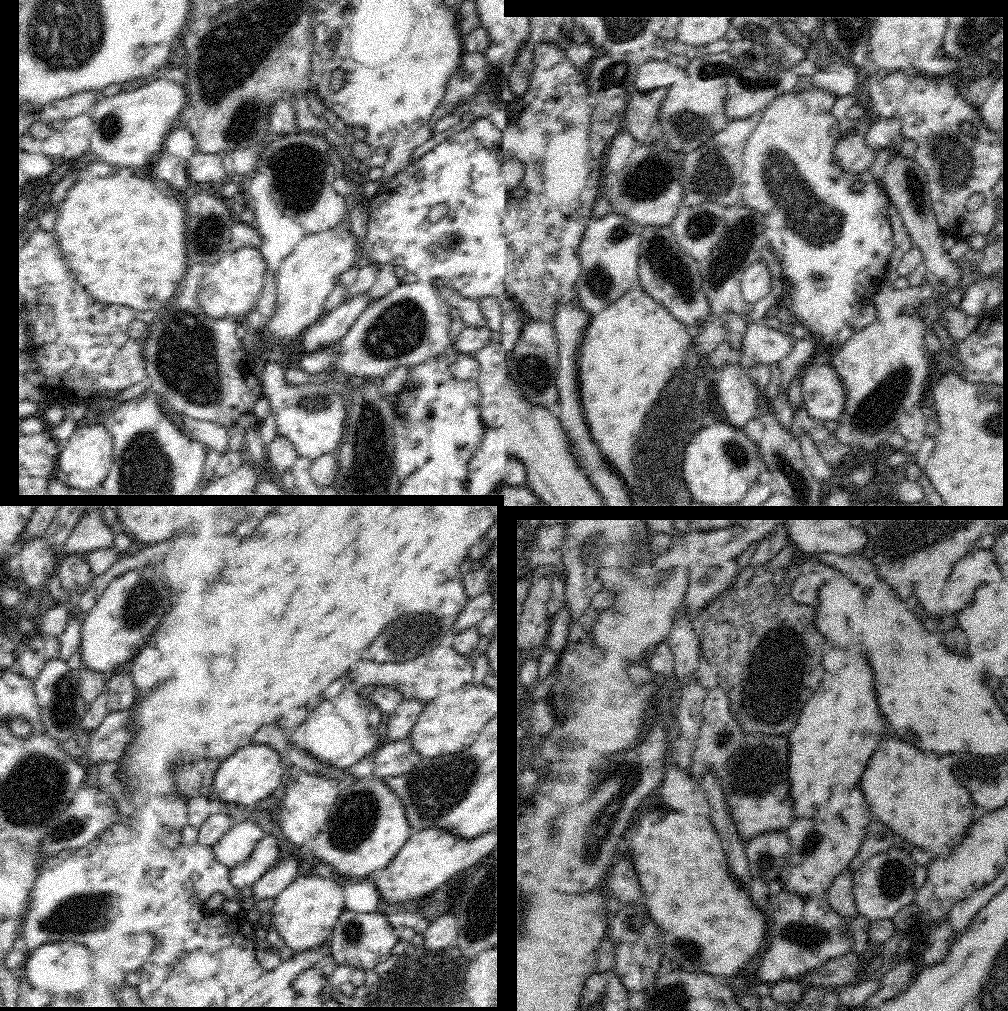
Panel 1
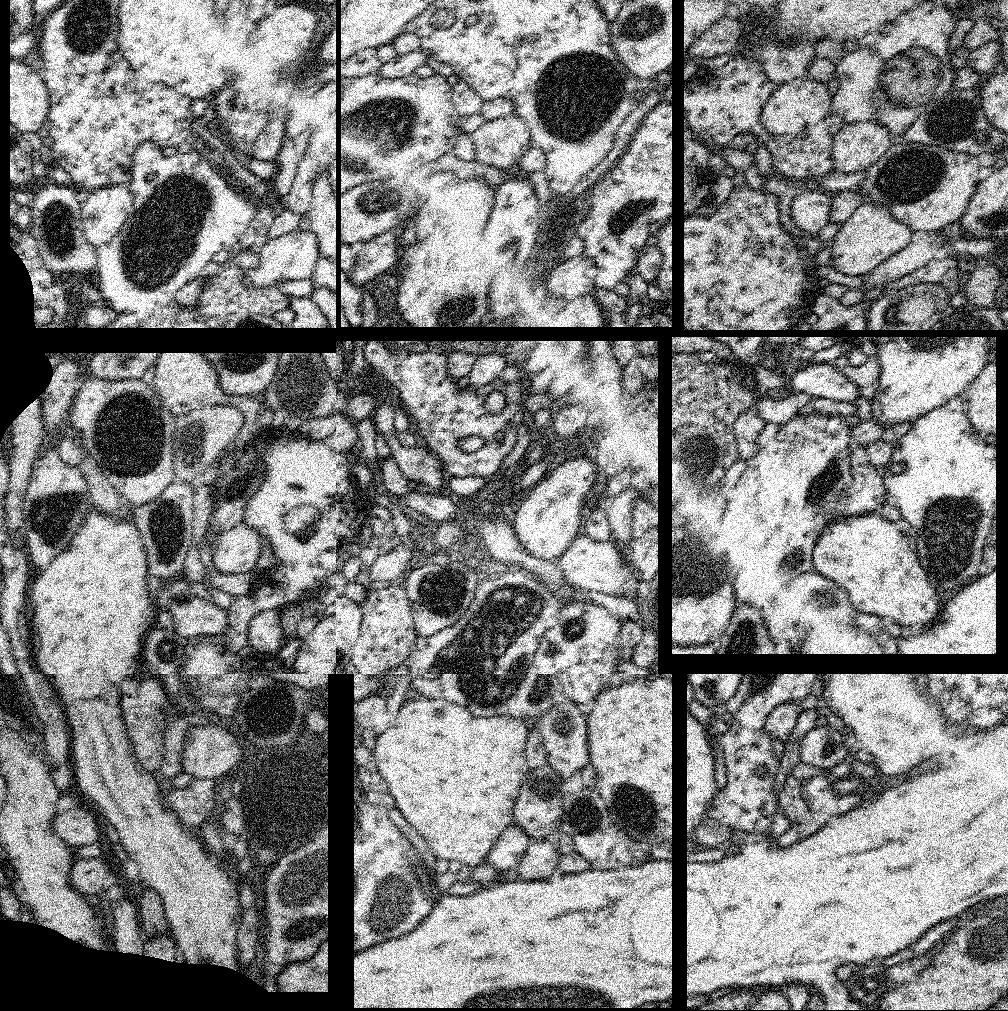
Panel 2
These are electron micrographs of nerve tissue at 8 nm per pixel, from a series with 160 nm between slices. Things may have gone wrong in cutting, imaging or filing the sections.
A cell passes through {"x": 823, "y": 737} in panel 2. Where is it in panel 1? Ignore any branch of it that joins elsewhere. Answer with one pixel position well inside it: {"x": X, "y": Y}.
{"x": 884, "y": 884}

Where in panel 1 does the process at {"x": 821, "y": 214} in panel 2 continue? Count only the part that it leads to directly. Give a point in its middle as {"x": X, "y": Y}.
{"x": 244, "y": 876}

